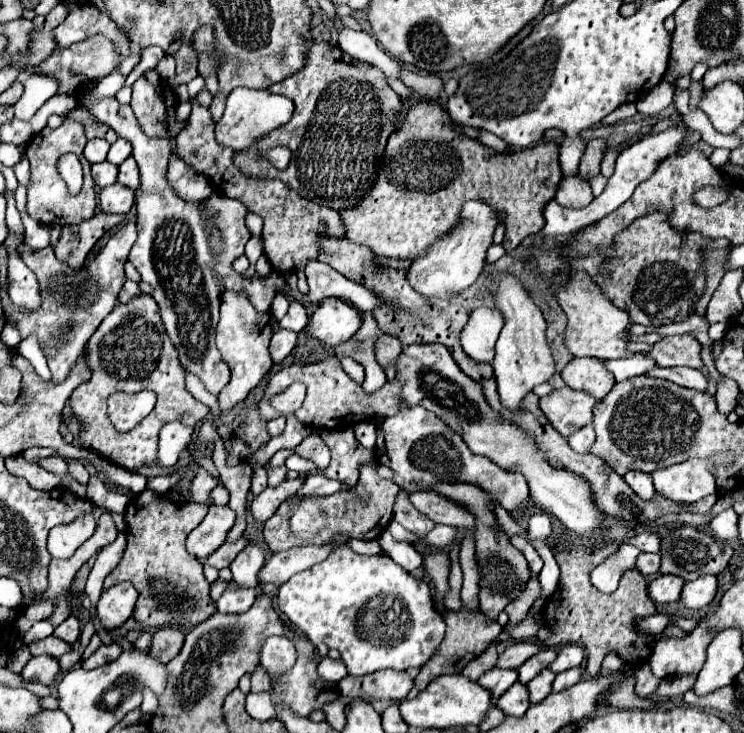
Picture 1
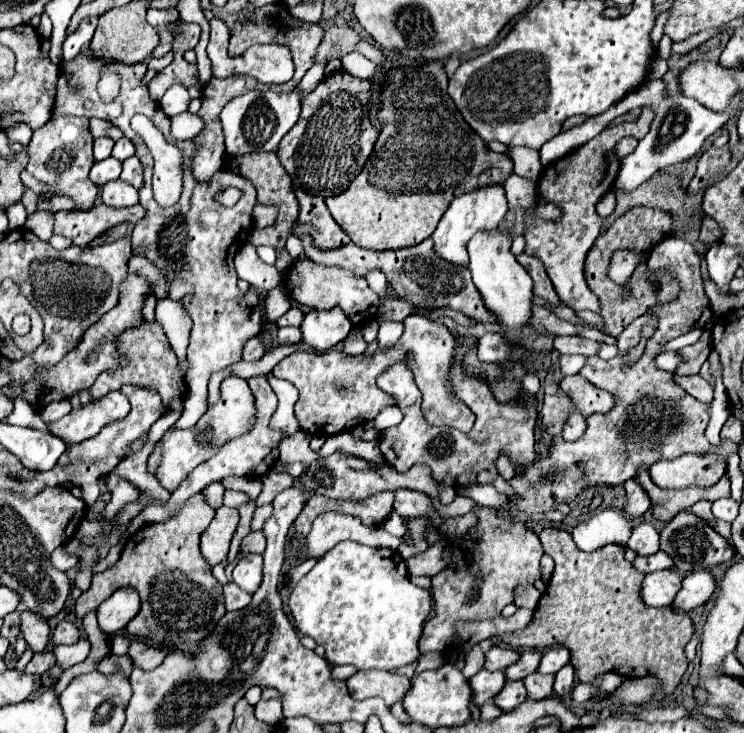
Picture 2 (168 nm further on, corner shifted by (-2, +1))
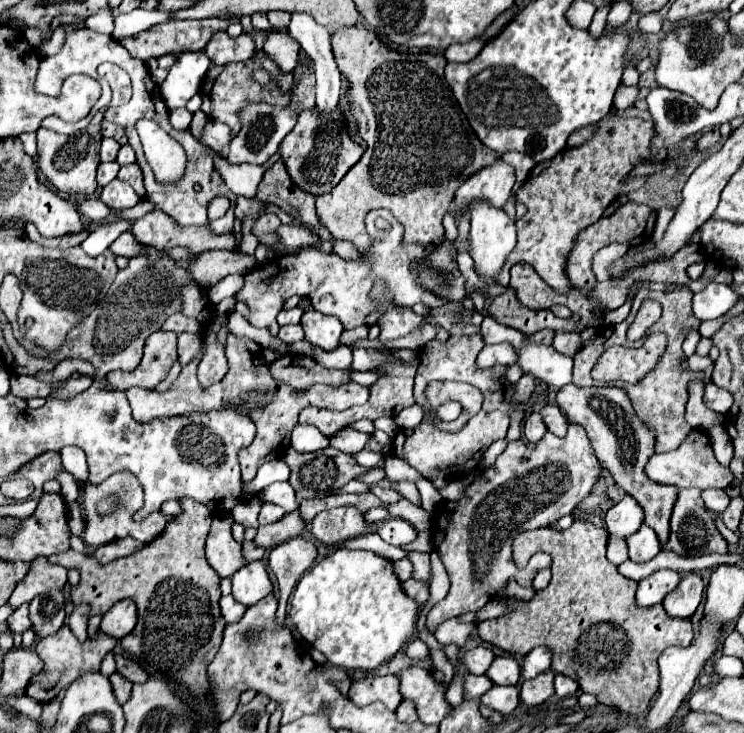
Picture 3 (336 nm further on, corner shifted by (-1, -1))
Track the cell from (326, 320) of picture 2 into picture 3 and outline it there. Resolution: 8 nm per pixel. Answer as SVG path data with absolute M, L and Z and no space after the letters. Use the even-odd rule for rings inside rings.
M306 310L300 324L306 332L306 340L328 352L338 346L344 332L344 326L338 322L338 318L326 316L316 310Z

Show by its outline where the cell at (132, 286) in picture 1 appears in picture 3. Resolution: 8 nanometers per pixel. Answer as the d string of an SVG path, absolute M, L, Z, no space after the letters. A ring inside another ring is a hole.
M172 314L166 324L162 326L162 330L172 330L176 334L182 334L182 332L198 332L200 330L200 324L196 318L188 318L184 314Z

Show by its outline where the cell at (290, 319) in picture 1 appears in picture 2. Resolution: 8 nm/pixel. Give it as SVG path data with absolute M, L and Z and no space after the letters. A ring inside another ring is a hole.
M293 306L293 308L289 308L289 310L277 320L277 326L279 326L279 328L281 328L281 326L301 326L303 318L305 318L303 310L297 308L297 306Z

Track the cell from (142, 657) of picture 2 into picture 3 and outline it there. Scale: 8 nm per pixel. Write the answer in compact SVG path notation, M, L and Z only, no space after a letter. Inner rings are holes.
M114 654L114 660L116 660L118 674L122 674L132 684L142 684L142 682L148 680L148 674L138 666L138 662L134 662L130 658L124 658L122 654Z

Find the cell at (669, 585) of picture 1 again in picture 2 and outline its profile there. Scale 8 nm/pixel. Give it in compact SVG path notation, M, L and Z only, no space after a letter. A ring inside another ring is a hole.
M671 568L647 574L643 582L643 590L641 590L643 602L655 608L671 606L677 592L681 590L681 582L683 582L683 576Z

